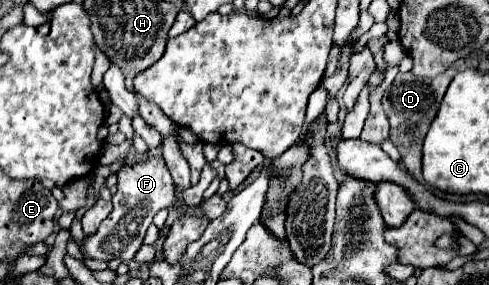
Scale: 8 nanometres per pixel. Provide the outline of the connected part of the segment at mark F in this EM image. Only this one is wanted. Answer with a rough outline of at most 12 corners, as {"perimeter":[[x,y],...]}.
{"perimeter":[[162,157],[118,171],[114,209],[84,237],[92,259],[132,261],[154,215],[198,209],[216,177],[176,191]]}

